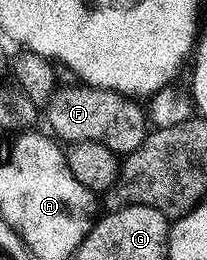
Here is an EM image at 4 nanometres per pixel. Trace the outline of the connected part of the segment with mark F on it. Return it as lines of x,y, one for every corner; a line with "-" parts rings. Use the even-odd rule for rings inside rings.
86,84
64,86
56,91
54,100
47,107
45,122
47,118
48,124
51,125
49,127
50,133
64,143
93,140
105,144
105,148
109,148
117,155
126,156
139,149
139,145
145,141
149,133
148,115
145,113
144,107
142,110
139,106
142,105
136,99
126,94
118,94
116,90
102,90
99,86
88,86

